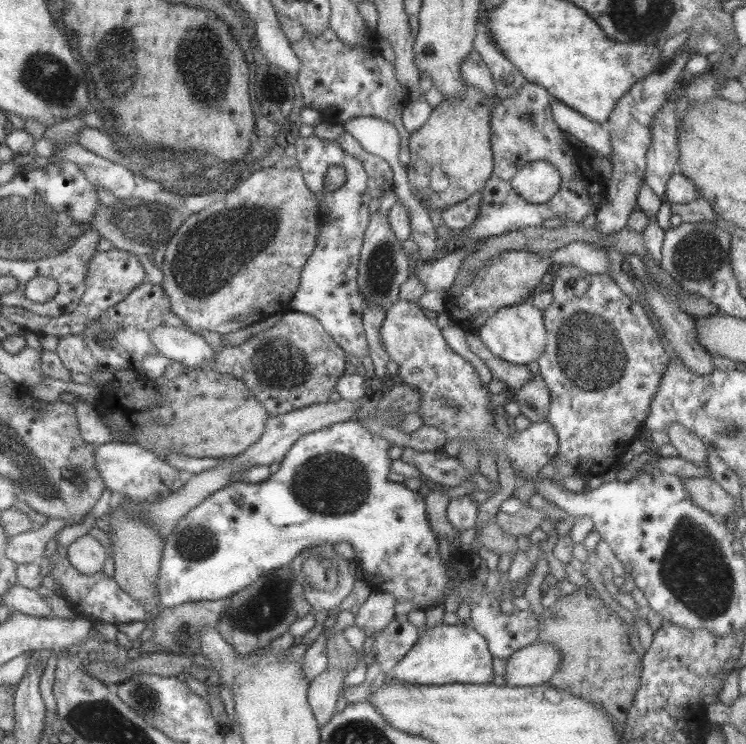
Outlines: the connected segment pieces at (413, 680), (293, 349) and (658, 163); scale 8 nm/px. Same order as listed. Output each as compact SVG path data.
M440 623L420 631L418 639L405 652L405 656L395 666L384 670L378 678L418 685L489 684L493 680L491 658L492 654L483 635L468 623Z
M286 310L281 318L280 322L277 322L275 326L259 332L256 336L251 336L246 341L243 341L239 346L223 346L217 350L214 354L214 359L211 361L211 368L214 372L219 374L227 373L228 375L234 376L239 380L243 381L243 384L251 390L253 396L259 401L259 404L265 408L269 416L277 416L291 410L295 410L301 407L306 407L311 404L321 404L327 402L329 395L336 390L335 385L339 380L339 377L344 374L346 364L346 356L343 350L327 335L327 332L321 327L321 324L313 317L303 312L296 312L292 310Z
M673 97L663 100L661 108L655 112L649 126L651 144L647 144L645 153L643 182L661 200L667 180L678 171L679 149L675 148L677 144L675 114L677 112L675 112L675 103L672 99Z

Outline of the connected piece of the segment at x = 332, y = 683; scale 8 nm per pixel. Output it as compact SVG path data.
M331 667L308 682L306 699L319 728L334 715L345 675L345 669Z

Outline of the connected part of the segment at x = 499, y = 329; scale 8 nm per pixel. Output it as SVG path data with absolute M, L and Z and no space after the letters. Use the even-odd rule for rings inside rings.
M530 302L499 308L477 330L477 334L483 345L488 348L491 355L500 360L517 366L535 362L541 354L544 354L546 335L543 325L543 314Z

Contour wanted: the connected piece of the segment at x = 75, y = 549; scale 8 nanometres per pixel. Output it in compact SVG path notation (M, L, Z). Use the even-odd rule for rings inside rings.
M85 533L73 540L66 549L68 562L80 574L95 575L102 571L107 553L95 537Z

